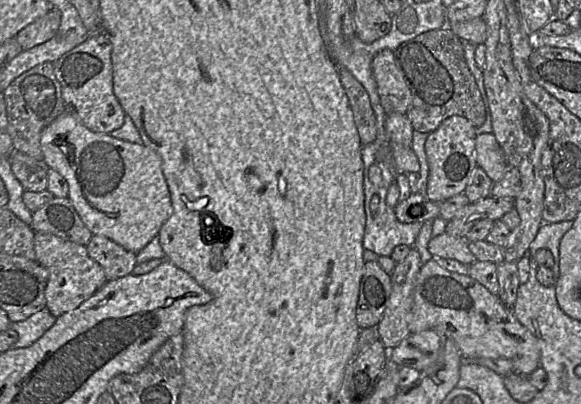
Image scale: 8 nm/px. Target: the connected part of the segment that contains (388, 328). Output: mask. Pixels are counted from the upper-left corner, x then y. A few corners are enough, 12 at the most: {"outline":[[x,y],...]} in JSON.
{"outline":[[414,246],[391,274],[377,325],[388,351],[411,334],[408,316],[422,264]]}

